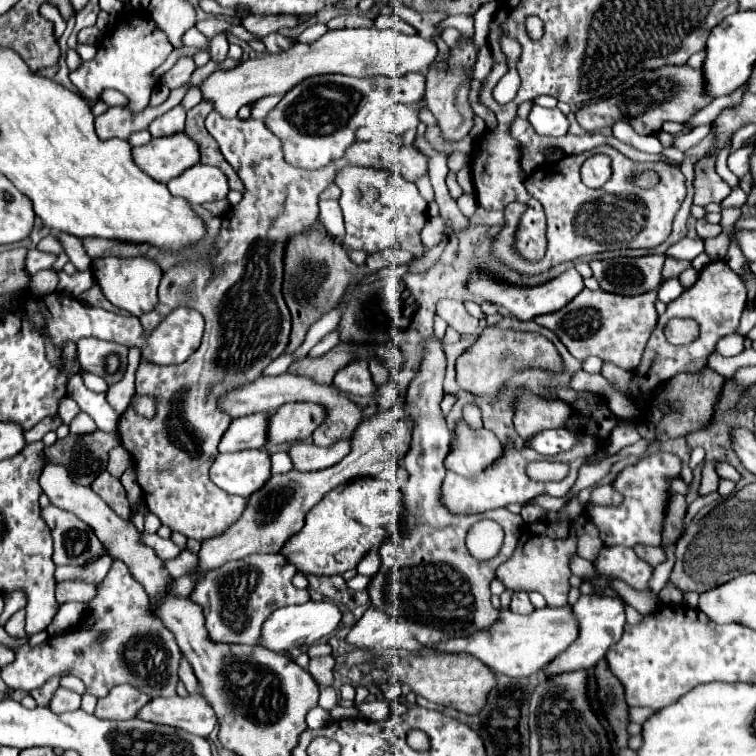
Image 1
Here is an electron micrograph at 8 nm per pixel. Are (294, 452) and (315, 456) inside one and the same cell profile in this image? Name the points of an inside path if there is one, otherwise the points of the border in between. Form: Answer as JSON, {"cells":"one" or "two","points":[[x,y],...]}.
{"cells":"one","points":[[305,451]]}

